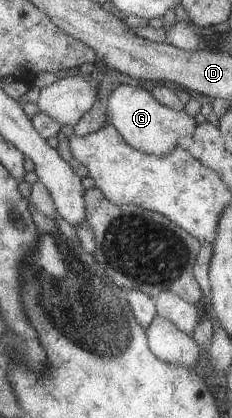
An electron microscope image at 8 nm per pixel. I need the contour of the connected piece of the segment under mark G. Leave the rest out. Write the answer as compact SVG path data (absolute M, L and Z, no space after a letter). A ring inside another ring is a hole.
M116 84L108 98L107 112L109 123L117 128L121 137L123 137L133 149L139 150L141 153L159 155L159 157L171 153L173 149L178 147L177 143L179 138L191 135L191 133L197 129L198 125L198 123L195 122L194 117L188 112L175 111L175 109L165 107L165 105L161 105L161 103L151 95L150 90L128 84Z

